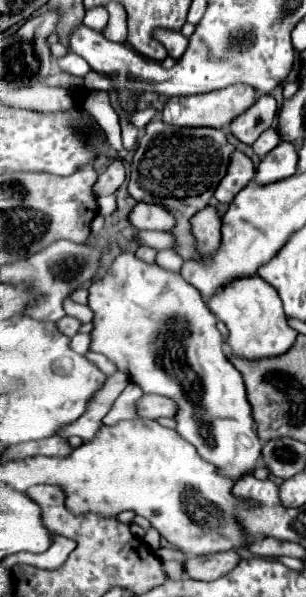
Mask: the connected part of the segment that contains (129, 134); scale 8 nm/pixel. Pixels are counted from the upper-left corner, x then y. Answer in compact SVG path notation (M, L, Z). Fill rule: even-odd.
M121 122L121 128L123 128L123 148L131 150L139 138L139 130L127 122Z

